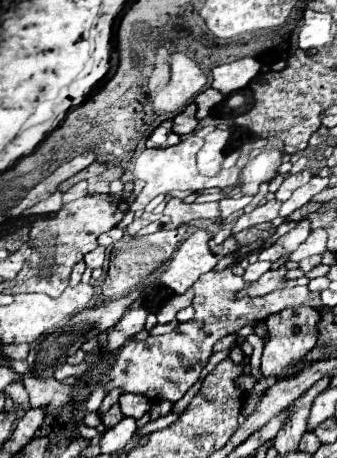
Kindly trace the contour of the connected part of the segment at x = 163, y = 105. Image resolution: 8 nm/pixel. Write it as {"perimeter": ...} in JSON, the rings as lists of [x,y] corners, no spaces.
{"perimeter":[[[175,52],[171,56],[169,84],[157,92],[153,104],[159,112],[181,112],[203,90],[205,82],[207,76],[203,70],[189,56]]]}

